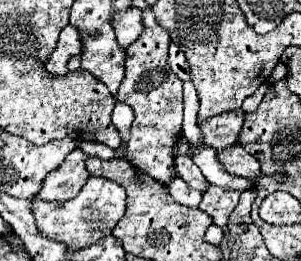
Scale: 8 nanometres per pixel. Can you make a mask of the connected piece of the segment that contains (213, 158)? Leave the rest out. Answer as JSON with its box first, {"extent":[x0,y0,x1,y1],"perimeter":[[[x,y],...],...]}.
{"extent":[193,144,253,192],"perimeter":[[[201,144],[197,154],[193,156],[193,162],[201,168],[203,176],[209,180],[209,184],[221,186],[223,190],[235,190],[235,192],[243,192],[247,188],[251,188],[253,184],[247,178],[241,176],[233,176],[229,174],[221,162],[217,162],[217,154],[213,154],[213,150],[209,150],[209,146]]]}

